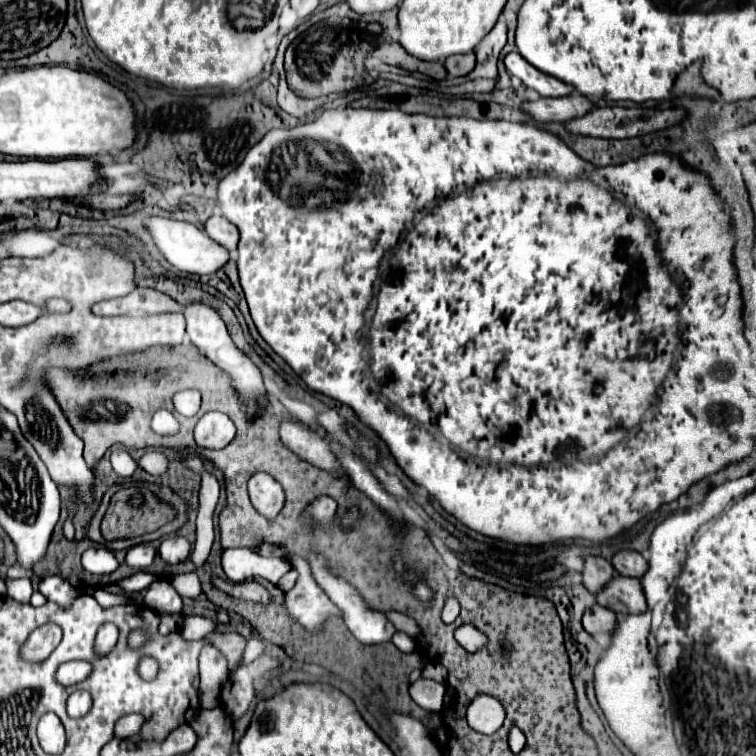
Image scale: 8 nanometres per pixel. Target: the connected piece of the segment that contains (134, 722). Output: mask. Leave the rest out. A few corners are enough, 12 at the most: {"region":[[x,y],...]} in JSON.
{"region":[[128,714],[116,722],[114,736],[134,736],[144,724],[144,716]]}

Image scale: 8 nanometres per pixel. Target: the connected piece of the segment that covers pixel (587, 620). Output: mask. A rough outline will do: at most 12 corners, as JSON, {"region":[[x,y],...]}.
{"region":[[600,606],[584,614],[584,630],[612,634],[618,614]]}

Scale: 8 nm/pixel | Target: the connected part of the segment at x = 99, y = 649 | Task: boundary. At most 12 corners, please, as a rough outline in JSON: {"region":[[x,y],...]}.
{"region":[[103,624],[96,635],[96,656],[108,654],[117,643],[118,628]]}

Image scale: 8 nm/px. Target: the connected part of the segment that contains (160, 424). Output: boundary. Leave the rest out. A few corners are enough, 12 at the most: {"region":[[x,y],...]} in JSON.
{"region":[[168,410],[152,418],[152,430],[158,434],[178,432],[178,420]]}

